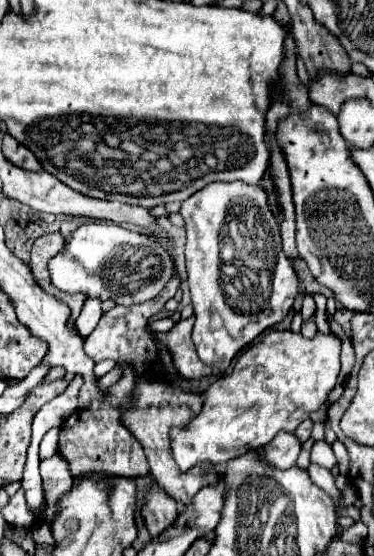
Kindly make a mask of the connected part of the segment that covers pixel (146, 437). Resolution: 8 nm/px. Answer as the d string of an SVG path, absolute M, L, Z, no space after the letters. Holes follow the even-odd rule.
M144 379L138 385L138 389L134 391L134 395L136 395L136 403L134 405L126 405L126 409L122 413L124 425L142 443L142 447L146 451L146 457L148 457L148 465L150 465L150 473L152 473L154 483L160 489L164 489L170 497L174 497L178 503L190 505L190 501L194 499L194 495L198 493L198 489L202 489L206 485L216 485L220 481L220 473L216 471L214 463L206 463L204 461L204 463L198 463L196 467L192 467L190 471L184 473L176 465L176 461L172 457L170 429L174 429L174 427L186 427L202 411L200 397L184 393L174 383L148 383ZM158 399L164 399L164 401L158 403Z

